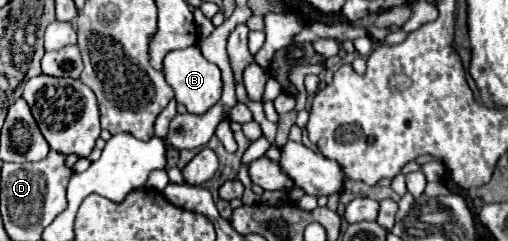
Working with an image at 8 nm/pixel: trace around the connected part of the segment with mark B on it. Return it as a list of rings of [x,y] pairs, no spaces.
[[[192,45],[186,49],[176,49],[170,51],[164,57],[164,77],[168,81],[168,85],[174,89],[174,97],[178,103],[184,103],[188,113],[204,113],[206,109],[210,109],[222,95],[222,81],[220,81],[220,69],[206,61],[200,47]]]

